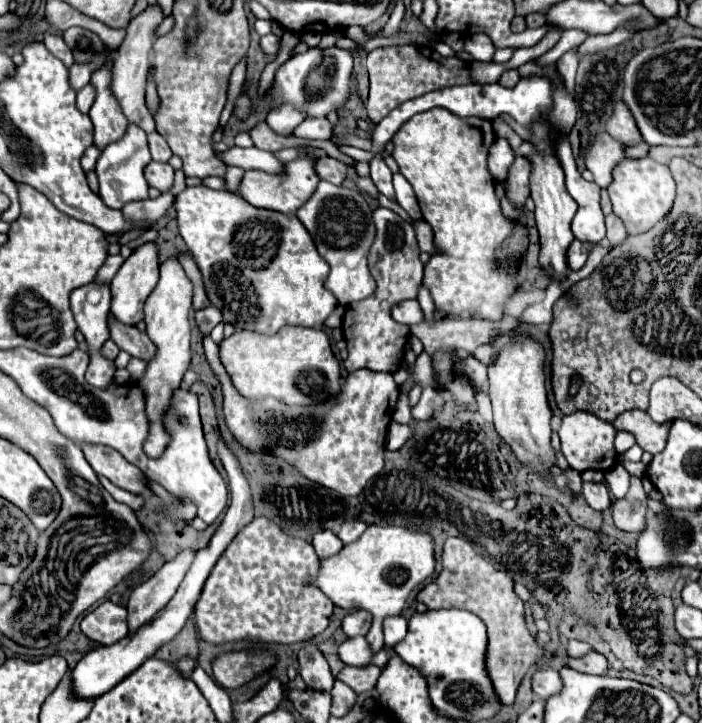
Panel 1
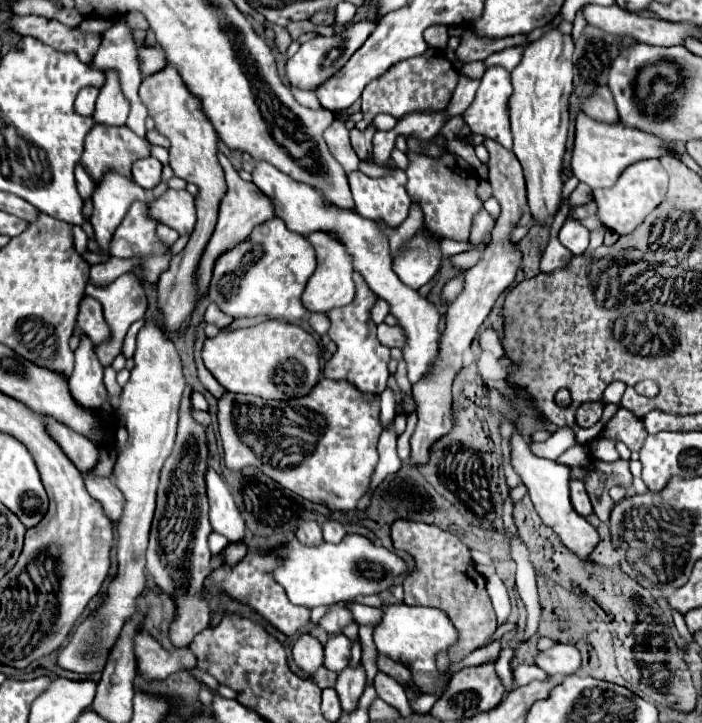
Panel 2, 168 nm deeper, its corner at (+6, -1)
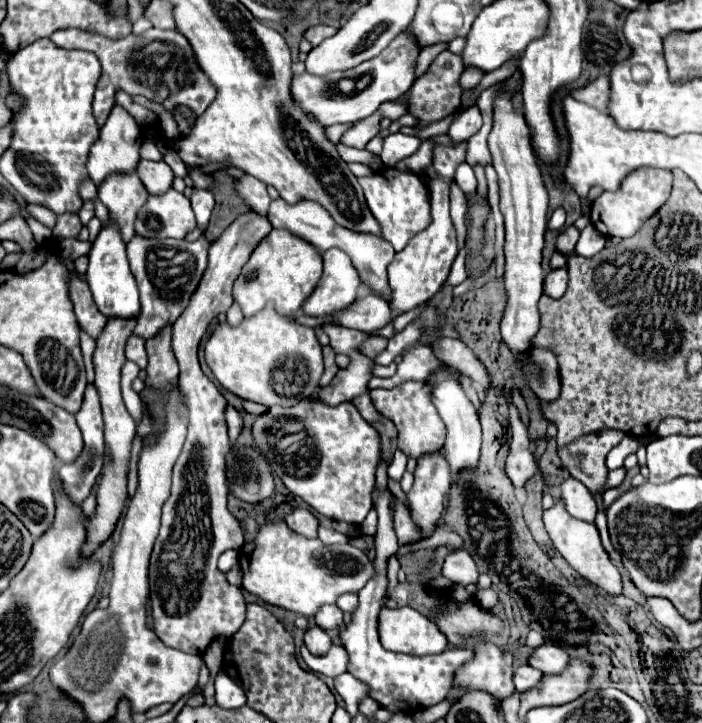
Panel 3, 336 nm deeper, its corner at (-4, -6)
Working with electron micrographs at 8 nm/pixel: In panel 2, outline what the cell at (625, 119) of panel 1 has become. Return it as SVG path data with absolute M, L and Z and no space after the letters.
M598 87L598 91L582 103L582 111L600 123L618 123L618 109L608 87Z

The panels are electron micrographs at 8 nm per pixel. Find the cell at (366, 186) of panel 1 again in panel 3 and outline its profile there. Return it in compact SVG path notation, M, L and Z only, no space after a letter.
M382 168L372 176L358 178L358 182L364 190L370 212L382 226L384 240L388 240L396 252L400 252L412 236L416 236L432 222L426 186L420 184L420 178L416 178L412 172L402 172L398 168Z

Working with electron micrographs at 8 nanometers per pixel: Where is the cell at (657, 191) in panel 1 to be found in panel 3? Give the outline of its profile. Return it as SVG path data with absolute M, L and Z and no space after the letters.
M636 168L630 172L616 192L604 192L592 202L590 220L594 228L606 238L630 238L638 228L658 212L658 208L668 200L672 188L672 172L660 168Z

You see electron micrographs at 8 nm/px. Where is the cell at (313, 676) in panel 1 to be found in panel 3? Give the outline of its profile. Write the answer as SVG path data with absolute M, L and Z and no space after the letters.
M318 626L306 630L306 634L304 634L304 644L306 644L306 648L308 648L312 654L324 654L324 652L332 646L330 636L328 636L322 628L318 628Z

